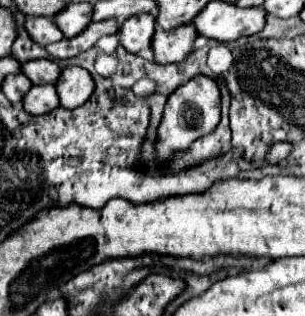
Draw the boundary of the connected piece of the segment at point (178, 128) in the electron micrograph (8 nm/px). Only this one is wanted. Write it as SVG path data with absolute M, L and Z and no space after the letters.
M196 75L180 89L176 89L164 107L164 117L158 129L158 143L156 153L160 159L170 157L172 151L186 149L194 139L208 135L220 123L220 91L214 79L206 75Z

